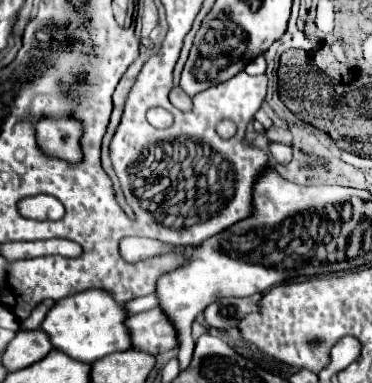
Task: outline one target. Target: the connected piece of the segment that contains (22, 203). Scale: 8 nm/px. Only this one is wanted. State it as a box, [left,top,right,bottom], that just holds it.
[18,195,64,221]

